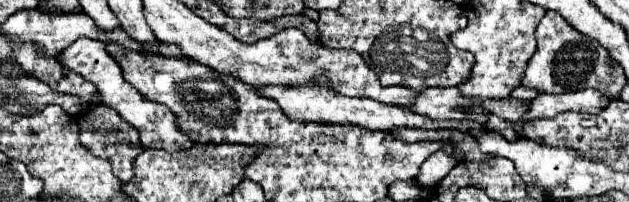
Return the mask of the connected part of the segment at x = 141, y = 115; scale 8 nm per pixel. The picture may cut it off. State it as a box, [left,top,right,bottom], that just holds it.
[59,37,195,153]

